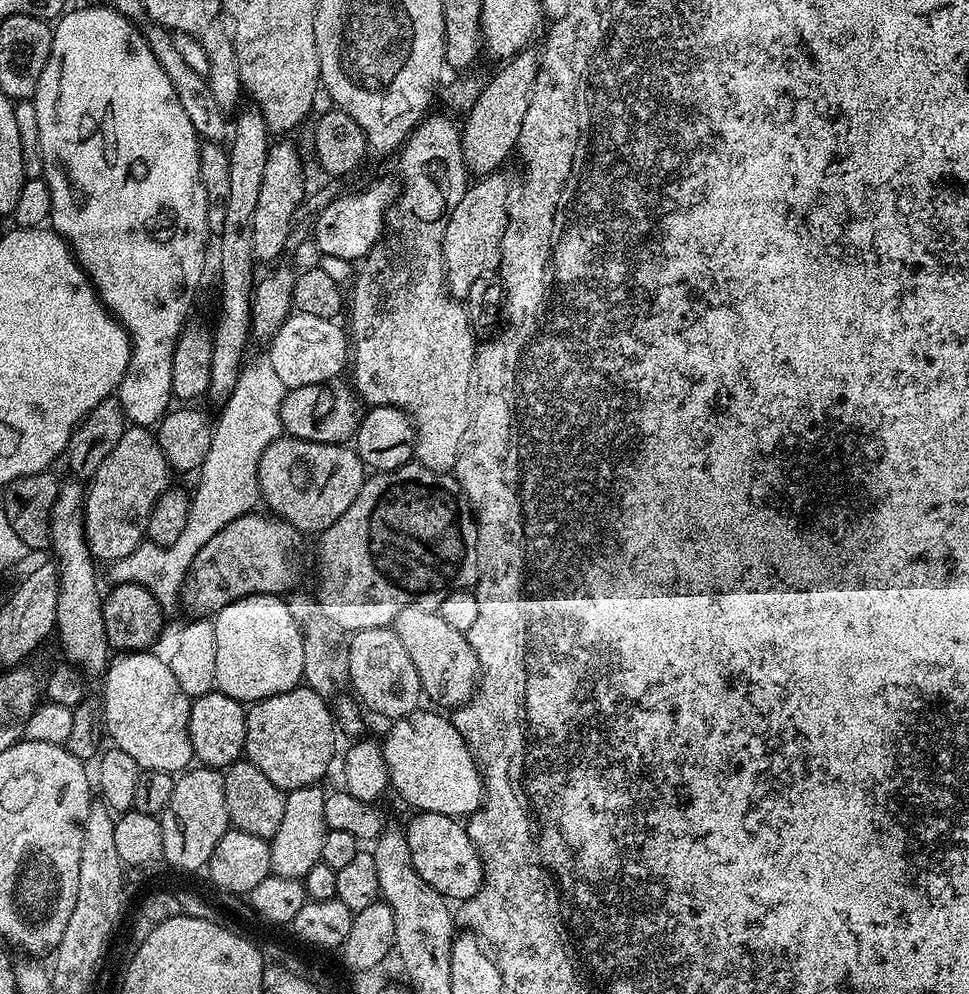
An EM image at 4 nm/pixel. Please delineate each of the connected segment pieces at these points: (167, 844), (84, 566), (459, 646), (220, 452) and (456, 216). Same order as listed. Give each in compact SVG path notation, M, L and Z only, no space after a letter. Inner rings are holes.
M192 766L179 773L175 781L174 794L170 796L166 810L159 815L164 860L184 872L196 872L199 868L201 871L207 869L222 834L230 831L224 773L214 768Z
M61 483L60 493L54 504L54 510L50 514L50 530L48 538L50 541L50 552L53 552L54 563L60 573L60 589L58 590L58 614L56 615L55 635L60 635L60 648L64 651L63 659L67 663L75 664L85 677L103 677L108 671L110 663L110 647L106 636L106 626L103 622L102 591L96 585L97 561L88 549L88 539L84 533L84 498L85 489L79 483Z
M407 608L398 614L394 625L414 670L418 670L420 691L433 700L440 710L455 710L467 704L476 695L480 675L480 663L470 646L467 635L453 630L447 622L442 622L439 611L424 612L421 608Z
M266 356L251 360L241 367L230 398L223 403L220 416L217 415L210 450L198 472L200 484L192 492L191 508L181 537L170 547L160 547L145 540L126 558L109 567L115 583L136 583L148 589L163 611L170 612L174 606L177 607L185 578L198 551L218 534L218 530L255 509L253 507L261 497L258 478L261 456L266 446L283 435L281 404L287 388Z
M503 171L481 176L469 183L462 194L462 202L454 206L444 235L444 273L448 294L455 300L467 301L470 286L483 276L491 276L500 266L500 247L504 241L504 228L508 225L508 180Z

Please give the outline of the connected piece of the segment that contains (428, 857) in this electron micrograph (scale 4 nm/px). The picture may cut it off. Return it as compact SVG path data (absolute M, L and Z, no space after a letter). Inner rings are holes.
M416 812L413 817L413 820L406 824L406 835L414 870L418 870L426 883L434 886L434 890L438 890L438 894L442 894L449 901L463 902L479 894L480 887L484 884L484 867L479 854L476 853L474 842L468 836L467 827L457 817L446 814Z

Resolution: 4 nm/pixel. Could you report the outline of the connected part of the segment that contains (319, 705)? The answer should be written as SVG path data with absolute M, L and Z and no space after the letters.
M297 686L289 692L256 701L247 709L247 713L244 756L251 764L258 766L258 770L262 770L262 774L266 774L274 786L287 794L321 783L320 779L332 764L338 737L334 712L327 699L312 688Z

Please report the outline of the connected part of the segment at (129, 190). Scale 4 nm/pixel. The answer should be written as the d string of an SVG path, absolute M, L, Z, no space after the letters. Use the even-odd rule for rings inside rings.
M76 8L65 11L55 21L52 29L52 49L46 62L46 70L42 70L42 78L38 78L38 90L34 103L38 110L38 138L42 142L42 162L44 174L42 179L50 186L50 202L52 218L50 227L71 246L76 254L76 261L83 266L84 273L92 279L100 301L107 306L109 312L119 320L132 339L132 357L128 363L126 374L118 389L118 399L124 408L125 417L136 426L155 425L173 403L172 387L170 386L170 362L174 358L176 340L189 323L188 311L196 300L196 291L200 288L200 279L204 276L204 251L208 248L208 214L210 205L208 195L200 181L200 146L201 139L194 130L194 122L182 110L182 102L178 102L178 94L166 76L166 70L154 58L148 45L148 37L143 31L135 28L129 17L123 16L117 8Z

